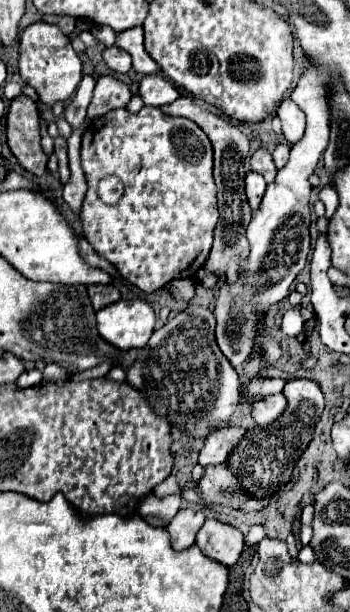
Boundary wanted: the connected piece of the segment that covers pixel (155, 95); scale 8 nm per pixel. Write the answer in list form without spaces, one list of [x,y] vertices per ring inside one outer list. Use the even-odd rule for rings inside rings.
[[[150,74],[142,78],[138,92],[146,106],[162,106],[162,104],[174,102],[180,96],[176,86],[162,74]]]

